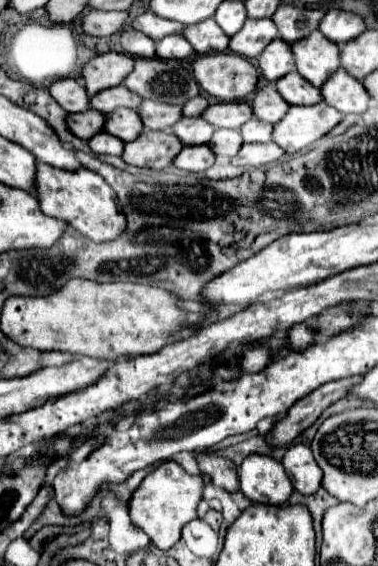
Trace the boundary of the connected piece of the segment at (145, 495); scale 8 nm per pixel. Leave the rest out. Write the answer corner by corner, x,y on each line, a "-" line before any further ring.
176,462
160,464
142,480
130,498
132,524
142,528
160,550
172,548
180,540
180,530
184,524
198,518
198,504
202,500
204,486
206,478
202,474
188,474

